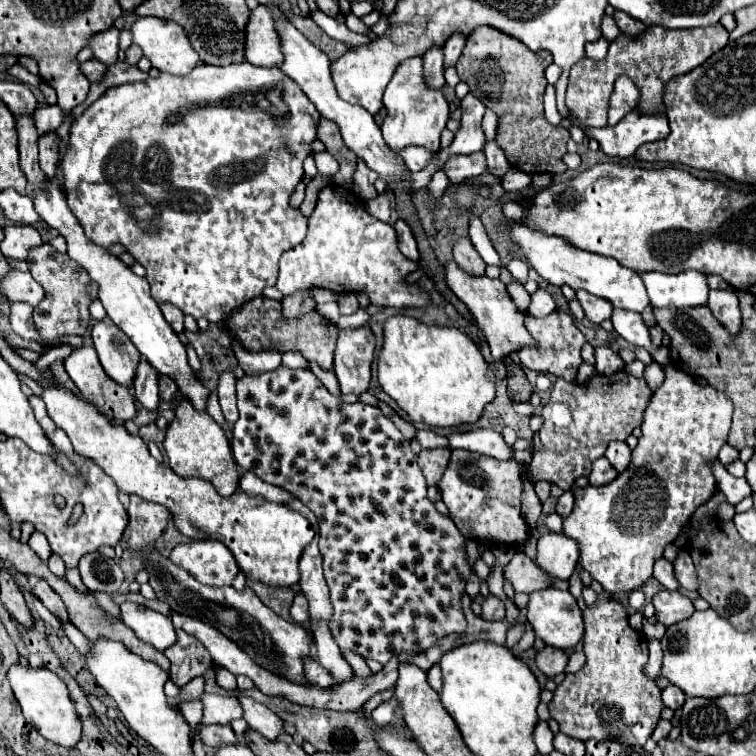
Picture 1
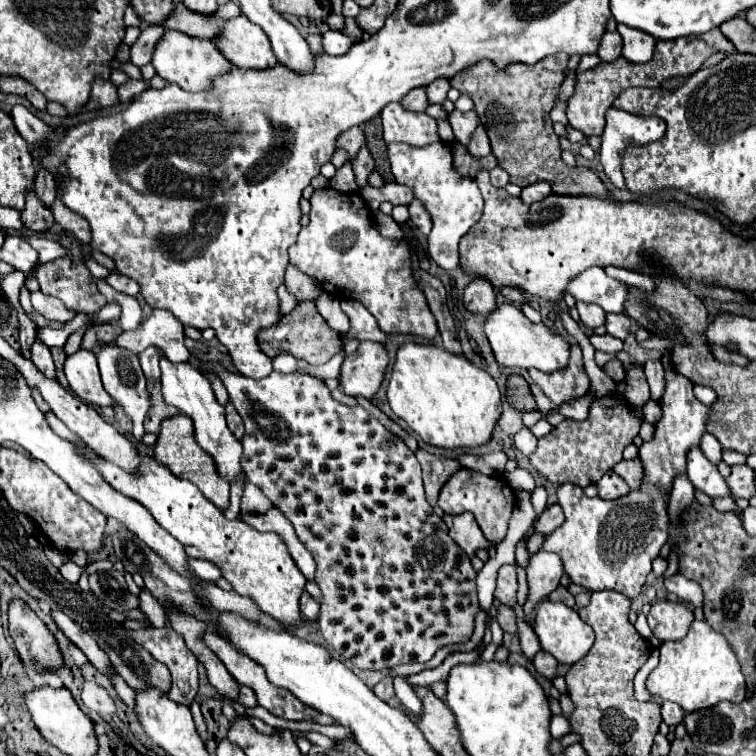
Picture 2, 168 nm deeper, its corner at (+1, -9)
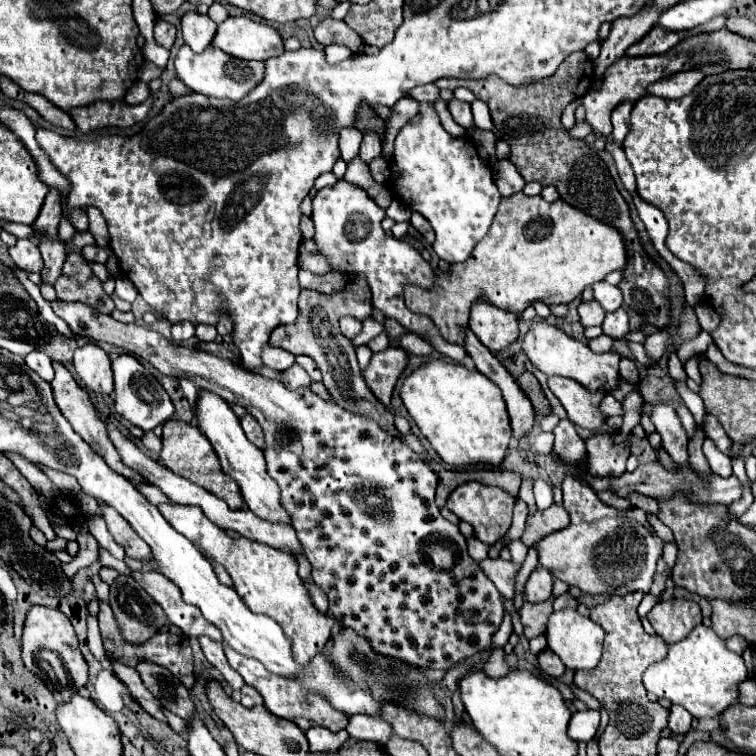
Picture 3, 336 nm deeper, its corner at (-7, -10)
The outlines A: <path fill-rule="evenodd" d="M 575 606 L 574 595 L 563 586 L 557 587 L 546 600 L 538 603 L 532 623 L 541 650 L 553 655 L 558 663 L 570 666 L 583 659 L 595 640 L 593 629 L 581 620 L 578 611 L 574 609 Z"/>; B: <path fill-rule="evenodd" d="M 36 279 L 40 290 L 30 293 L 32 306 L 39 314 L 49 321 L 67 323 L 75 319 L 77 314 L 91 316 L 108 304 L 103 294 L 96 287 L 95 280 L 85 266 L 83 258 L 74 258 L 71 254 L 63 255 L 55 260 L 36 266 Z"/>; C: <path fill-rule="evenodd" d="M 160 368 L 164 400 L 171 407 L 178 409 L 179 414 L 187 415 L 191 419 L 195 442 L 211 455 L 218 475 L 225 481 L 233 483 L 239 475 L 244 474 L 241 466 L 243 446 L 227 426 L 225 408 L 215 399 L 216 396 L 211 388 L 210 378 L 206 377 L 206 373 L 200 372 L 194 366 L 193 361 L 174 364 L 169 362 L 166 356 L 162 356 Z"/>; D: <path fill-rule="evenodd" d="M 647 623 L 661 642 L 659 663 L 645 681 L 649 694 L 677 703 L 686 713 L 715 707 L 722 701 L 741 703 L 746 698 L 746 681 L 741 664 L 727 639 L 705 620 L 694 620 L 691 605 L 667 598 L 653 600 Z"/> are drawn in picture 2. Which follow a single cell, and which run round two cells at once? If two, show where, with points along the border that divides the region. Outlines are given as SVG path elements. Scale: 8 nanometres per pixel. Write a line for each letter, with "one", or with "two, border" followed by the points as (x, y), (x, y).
A: two, border (547, 599), (564, 602), (573, 608)
B: two, border (40, 290), (55, 296), (69, 309), (79, 312)
C: one
D: two, border (693, 619), (687, 632), (681, 638), (678, 640), (666, 640), (661, 643)

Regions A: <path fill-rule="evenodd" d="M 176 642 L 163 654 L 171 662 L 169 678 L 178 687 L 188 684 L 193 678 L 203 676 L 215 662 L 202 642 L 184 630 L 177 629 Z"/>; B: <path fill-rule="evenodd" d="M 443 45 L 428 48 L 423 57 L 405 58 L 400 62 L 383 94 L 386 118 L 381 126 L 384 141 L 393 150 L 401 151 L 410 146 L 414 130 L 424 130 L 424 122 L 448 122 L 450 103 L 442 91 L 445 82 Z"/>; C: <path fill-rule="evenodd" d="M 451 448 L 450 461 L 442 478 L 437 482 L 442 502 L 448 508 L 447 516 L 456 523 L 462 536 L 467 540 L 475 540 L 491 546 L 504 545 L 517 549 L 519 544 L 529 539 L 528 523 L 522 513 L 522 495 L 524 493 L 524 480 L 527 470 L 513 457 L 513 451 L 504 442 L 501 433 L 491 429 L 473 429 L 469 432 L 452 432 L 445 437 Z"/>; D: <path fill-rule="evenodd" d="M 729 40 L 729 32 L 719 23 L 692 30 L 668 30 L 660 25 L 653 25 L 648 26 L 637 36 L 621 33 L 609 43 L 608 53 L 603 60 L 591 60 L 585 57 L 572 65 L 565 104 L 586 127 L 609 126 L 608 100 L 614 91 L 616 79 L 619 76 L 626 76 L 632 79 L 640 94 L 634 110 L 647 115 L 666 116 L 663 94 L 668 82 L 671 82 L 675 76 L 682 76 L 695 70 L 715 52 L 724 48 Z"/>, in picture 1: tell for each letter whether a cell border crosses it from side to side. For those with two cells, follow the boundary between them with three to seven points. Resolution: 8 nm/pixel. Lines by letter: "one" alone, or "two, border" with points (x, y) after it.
A: one
B: two, border (423, 57), (425, 81), (432, 87), (441, 88)
C: two, border (451, 449), (469, 449), (500, 460), (507, 460), (512, 457)
D: one

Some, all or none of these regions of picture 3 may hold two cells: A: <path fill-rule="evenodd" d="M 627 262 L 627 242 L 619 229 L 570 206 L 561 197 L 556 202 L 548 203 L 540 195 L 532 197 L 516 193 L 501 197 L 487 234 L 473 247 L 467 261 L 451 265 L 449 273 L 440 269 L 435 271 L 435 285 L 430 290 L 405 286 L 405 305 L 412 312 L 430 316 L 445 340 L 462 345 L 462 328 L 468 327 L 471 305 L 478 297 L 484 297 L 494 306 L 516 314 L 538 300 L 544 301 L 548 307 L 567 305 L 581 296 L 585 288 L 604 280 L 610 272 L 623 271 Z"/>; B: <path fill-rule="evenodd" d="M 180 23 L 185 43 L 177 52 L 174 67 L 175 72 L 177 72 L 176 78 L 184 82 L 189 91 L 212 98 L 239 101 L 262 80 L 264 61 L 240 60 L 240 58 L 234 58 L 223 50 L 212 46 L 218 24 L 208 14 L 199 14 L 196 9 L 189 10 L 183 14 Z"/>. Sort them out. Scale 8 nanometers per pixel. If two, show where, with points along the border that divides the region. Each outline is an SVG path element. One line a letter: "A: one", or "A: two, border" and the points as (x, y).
A: one
B: two, border (184, 44), (187, 44), (195, 52), (199, 52), (211, 45)

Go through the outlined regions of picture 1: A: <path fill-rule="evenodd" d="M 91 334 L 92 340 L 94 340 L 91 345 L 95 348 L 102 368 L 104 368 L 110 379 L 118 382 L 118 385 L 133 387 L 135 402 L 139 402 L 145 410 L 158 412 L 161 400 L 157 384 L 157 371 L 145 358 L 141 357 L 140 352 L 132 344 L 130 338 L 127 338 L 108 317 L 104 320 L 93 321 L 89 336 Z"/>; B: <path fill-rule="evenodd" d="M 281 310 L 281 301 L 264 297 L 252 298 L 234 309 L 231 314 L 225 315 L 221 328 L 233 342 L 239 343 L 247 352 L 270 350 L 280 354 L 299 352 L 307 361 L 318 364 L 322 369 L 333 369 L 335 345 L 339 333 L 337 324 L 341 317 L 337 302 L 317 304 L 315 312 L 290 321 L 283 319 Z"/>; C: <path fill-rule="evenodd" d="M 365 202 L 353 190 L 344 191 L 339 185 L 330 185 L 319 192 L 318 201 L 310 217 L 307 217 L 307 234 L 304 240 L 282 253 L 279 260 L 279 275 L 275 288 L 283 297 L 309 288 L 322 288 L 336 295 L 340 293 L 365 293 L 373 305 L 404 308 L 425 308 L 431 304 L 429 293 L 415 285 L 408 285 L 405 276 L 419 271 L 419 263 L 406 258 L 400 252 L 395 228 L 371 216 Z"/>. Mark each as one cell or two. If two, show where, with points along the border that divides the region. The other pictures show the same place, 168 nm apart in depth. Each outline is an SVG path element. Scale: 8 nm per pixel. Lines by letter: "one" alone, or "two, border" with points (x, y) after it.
A: two, border (141, 357), (134, 370), (133, 386)
B: two, border (315, 312), (326, 319), (336, 325)
C: one

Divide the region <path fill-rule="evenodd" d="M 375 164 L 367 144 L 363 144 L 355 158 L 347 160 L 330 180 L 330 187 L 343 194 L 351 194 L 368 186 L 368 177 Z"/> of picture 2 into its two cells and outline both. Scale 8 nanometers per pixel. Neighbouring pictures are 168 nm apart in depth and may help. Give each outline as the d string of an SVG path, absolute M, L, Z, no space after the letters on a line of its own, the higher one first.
M363 144L359 149L358 155L351 159L352 169L358 183L358 190L368 186L368 177L373 170L375 164L367 144Z
M351 159L347 160L340 169L336 170L334 177L330 180L330 187L343 194L358 192L358 183L352 169Z

